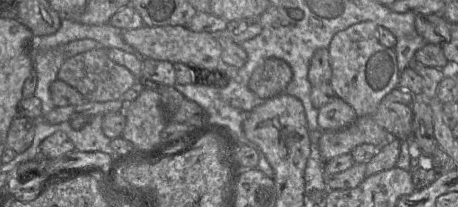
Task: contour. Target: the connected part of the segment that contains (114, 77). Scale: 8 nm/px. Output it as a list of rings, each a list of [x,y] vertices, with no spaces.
[[[97,48],[66,58],[57,75],[68,85],[79,91],[88,101],[106,102],[120,99],[133,87],[137,78],[124,66],[112,61],[104,48]]]

